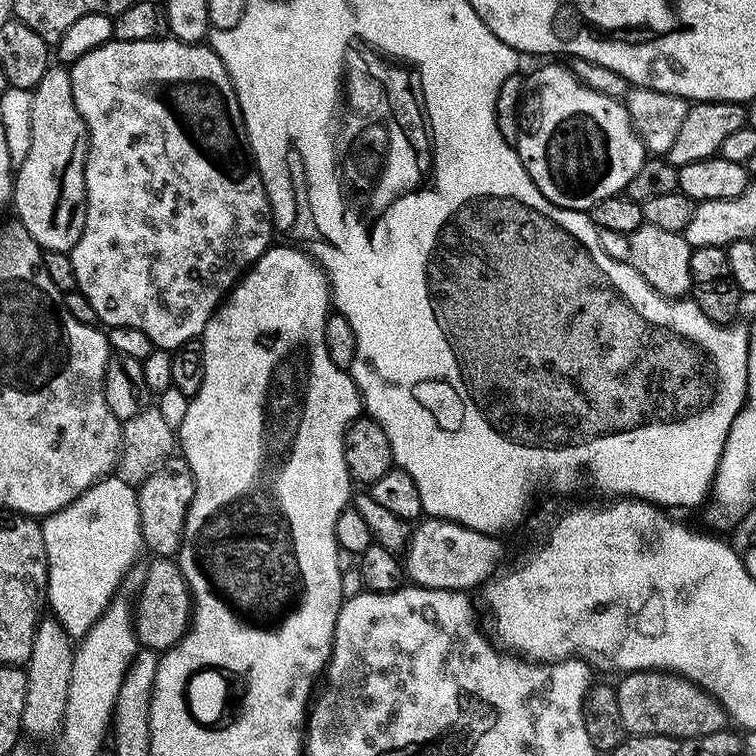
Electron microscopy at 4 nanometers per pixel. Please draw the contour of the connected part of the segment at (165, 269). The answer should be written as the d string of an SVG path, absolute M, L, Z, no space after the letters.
M113 38L107 44L98 46L98 50L90 50L90 54L78 58L78 62L71 65L70 71L74 106L78 114L82 114L88 131L88 157L84 163L86 222L70 253L76 288L93 306L101 325L108 328L134 326L134 330L142 330L142 334L146 334L146 338L150 338L157 349L181 348L183 344L203 337L209 318L216 313L236 281L255 264L263 252L268 251L274 237L272 207L268 204L260 171L256 169L248 150L244 119L226 66L222 66L216 51L204 42L187 44L171 38L122 42Z

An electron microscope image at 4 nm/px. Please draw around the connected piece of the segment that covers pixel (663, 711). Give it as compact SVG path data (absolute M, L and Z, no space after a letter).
M629 672L621 684L615 685L618 710L622 713L625 733L633 736L669 736L670 738L698 738L702 734L725 731L730 717L723 706L700 685L675 672Z

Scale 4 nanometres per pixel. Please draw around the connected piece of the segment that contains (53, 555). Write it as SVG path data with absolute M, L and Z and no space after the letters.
M112 474L105 479L97 480L94 486L90 486L82 495L78 498L74 498L74 502L70 502L62 510L43 517L44 541L46 542L46 554L48 555L48 590L46 593L46 604L49 609L52 607L51 615L64 627L64 631L68 633L69 637L82 638L92 629L94 622L98 622L100 615L108 609L109 604L112 603L114 597L119 593L116 591L119 590L120 583L124 580L124 575L131 570L132 563L139 558L140 552L142 553L144 539L142 538L142 530L140 529L140 515L138 514L136 494L137 489L133 487L133 485L122 482L119 476Z

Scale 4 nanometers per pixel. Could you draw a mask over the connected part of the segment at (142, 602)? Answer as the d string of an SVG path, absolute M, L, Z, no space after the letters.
M156 558L151 561L148 573L144 576L144 585L140 588L140 597L134 600L138 609L138 623L135 625L139 643L145 648L152 648L157 654L163 654L175 646L188 632L188 625L192 623L192 595L188 593L188 587L184 581L179 567L171 559Z

